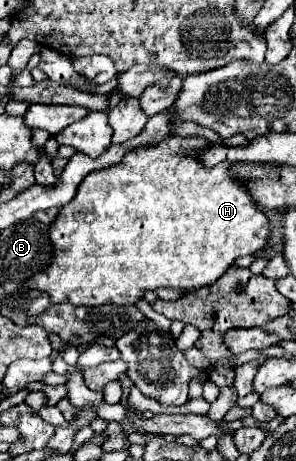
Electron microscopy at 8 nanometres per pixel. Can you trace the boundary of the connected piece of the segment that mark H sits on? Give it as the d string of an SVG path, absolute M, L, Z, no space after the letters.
M167 136L165 140L161 140L157 146L143 146L139 150L129 152L121 164L99 170L99 172L91 172L77 190L77 196L71 200L71 204L63 206L55 218L55 222L49 228L49 238L51 238L51 246L53 246L53 258L51 258L51 266L47 266L47 270L41 270L39 274L31 276L27 280L29 288L37 288L39 292L47 292L51 304L59 304L59 302L69 302L73 306L101 306L101 304L135 304L143 298L143 294L147 290L157 290L157 288L201 288L207 284L213 284L239 256L247 256L253 254L257 250L261 250L267 244L267 236L269 236L269 222L267 216L257 210L255 202L251 200L249 192L245 190L245 186L231 172L231 164L221 164L215 168L205 168L201 166L199 160L195 160L189 152L201 146L209 146L209 142L205 138L181 138L181 136Z

